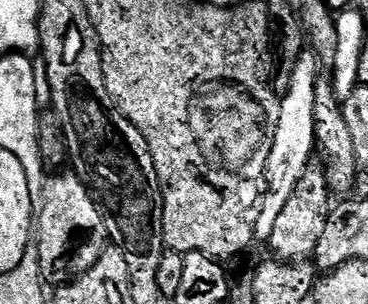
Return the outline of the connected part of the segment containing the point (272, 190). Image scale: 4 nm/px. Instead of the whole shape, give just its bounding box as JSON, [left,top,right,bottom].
[255,49,320,243]

